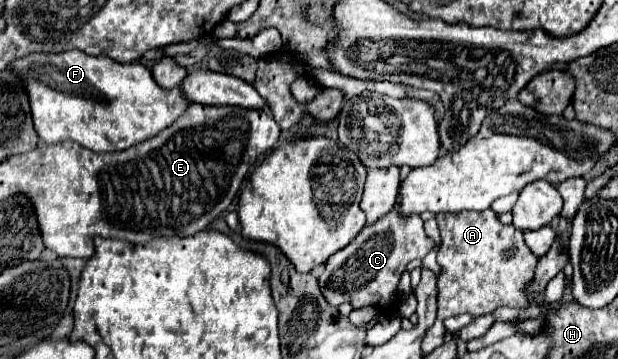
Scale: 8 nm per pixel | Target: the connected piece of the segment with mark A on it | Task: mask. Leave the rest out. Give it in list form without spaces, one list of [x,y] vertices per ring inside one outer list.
[[[492,209],[486,211],[461,211],[460,213],[440,213],[436,215],[440,229],[440,249],[438,249],[438,265],[442,269],[438,277],[438,315],[444,319],[450,315],[462,313],[480,313],[480,307],[528,307],[532,301],[526,299],[524,285],[532,281],[534,267],[538,257],[526,247],[522,231],[514,225],[502,225],[498,215]]]

